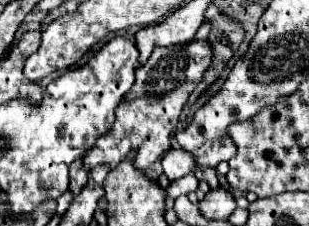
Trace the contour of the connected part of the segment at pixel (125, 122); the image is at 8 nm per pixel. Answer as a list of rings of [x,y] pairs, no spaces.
[[[192,39],[192,43],[186,45],[156,47],[148,63],[138,67],[136,83],[116,107],[114,127],[106,135],[102,135],[96,145],[84,155],[84,167],[92,169],[102,163],[116,167],[132,149],[138,151],[134,165],[142,171],[146,171],[154,161],[158,161],[170,149],[172,131],[180,121],[180,113],[194,87],[202,81],[210,61],[212,47],[208,41]]]

